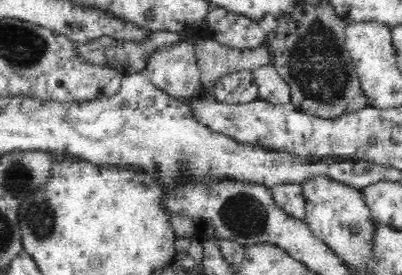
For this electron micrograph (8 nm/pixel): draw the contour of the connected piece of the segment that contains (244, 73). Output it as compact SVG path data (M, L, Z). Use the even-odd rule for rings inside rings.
M239 69L216 78L213 91L218 101L246 103L259 99L261 87L251 69Z

